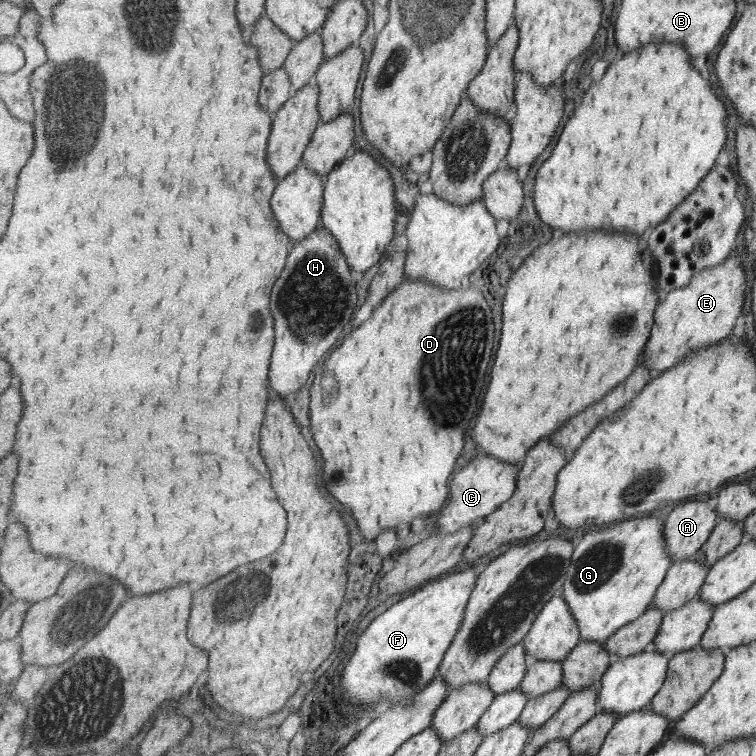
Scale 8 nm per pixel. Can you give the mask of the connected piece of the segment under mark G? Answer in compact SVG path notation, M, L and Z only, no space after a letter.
M653 514L615 524L611 528L606 525L586 531L575 547L562 588L563 597L579 623L582 640L605 643L619 629L641 618L652 606L672 564L673 558L666 545L665 522Z

